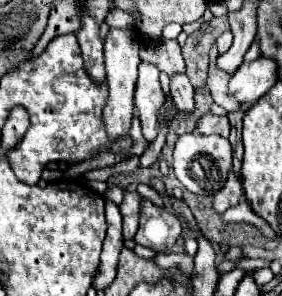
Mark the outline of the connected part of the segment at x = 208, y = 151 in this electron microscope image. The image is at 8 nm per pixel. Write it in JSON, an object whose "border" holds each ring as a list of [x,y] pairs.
{"border":[[[197,132],[183,134],[177,138],[173,150],[173,170],[177,180],[193,194],[209,196],[223,188],[227,180],[227,172],[231,170],[231,144],[221,136],[203,136]]]}

